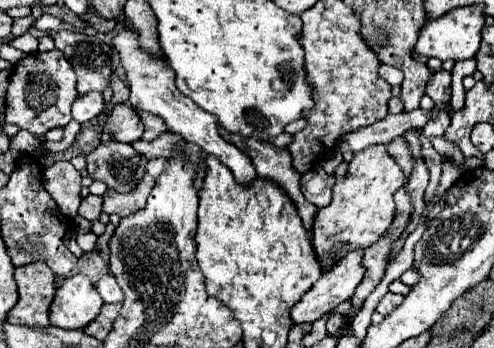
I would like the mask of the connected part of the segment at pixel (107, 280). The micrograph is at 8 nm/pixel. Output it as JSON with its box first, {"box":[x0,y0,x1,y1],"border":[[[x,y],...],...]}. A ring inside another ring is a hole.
{"box":[96,274,124,304],"border":[[[112,274],[100,278],[100,282],[96,284],[96,290],[106,304],[122,304],[124,302],[124,292],[120,290],[120,286]]]}

